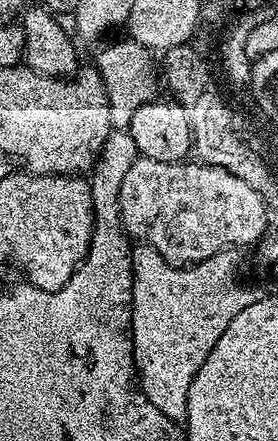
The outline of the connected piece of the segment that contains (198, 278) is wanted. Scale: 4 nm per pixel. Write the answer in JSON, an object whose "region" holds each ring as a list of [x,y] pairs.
{"region":[[[139,243],[131,251],[130,261],[134,271],[130,303],[132,364],[136,369],[137,383],[148,402],[152,402],[152,406],[156,406],[156,410],[168,418],[185,421],[188,386],[192,386],[192,378],[196,378],[200,366],[204,366],[204,358],[208,358],[212,346],[220,342],[220,334],[228,330],[228,322],[232,322],[232,318],[236,318],[244,306],[256,299],[256,292],[242,284],[238,277],[238,267],[242,264],[240,253],[238,248],[225,248],[199,264],[179,266],[169,264],[151,244]]]}

